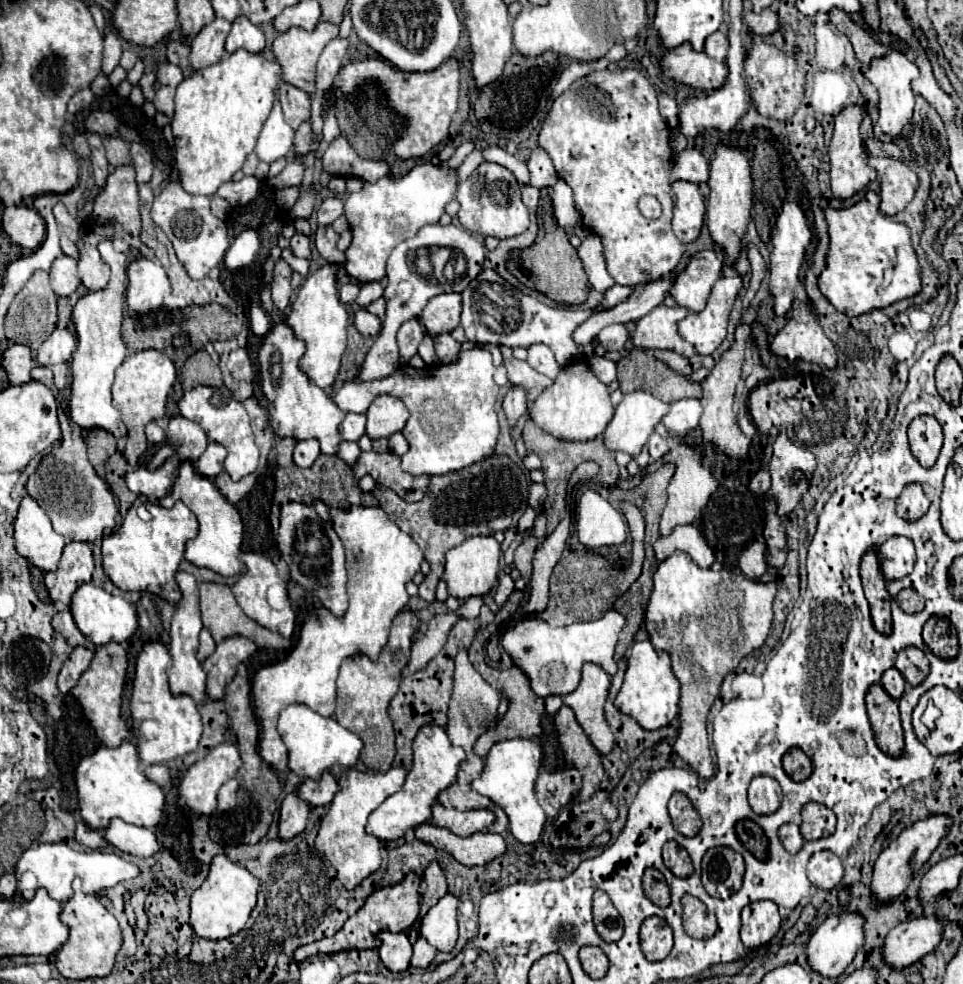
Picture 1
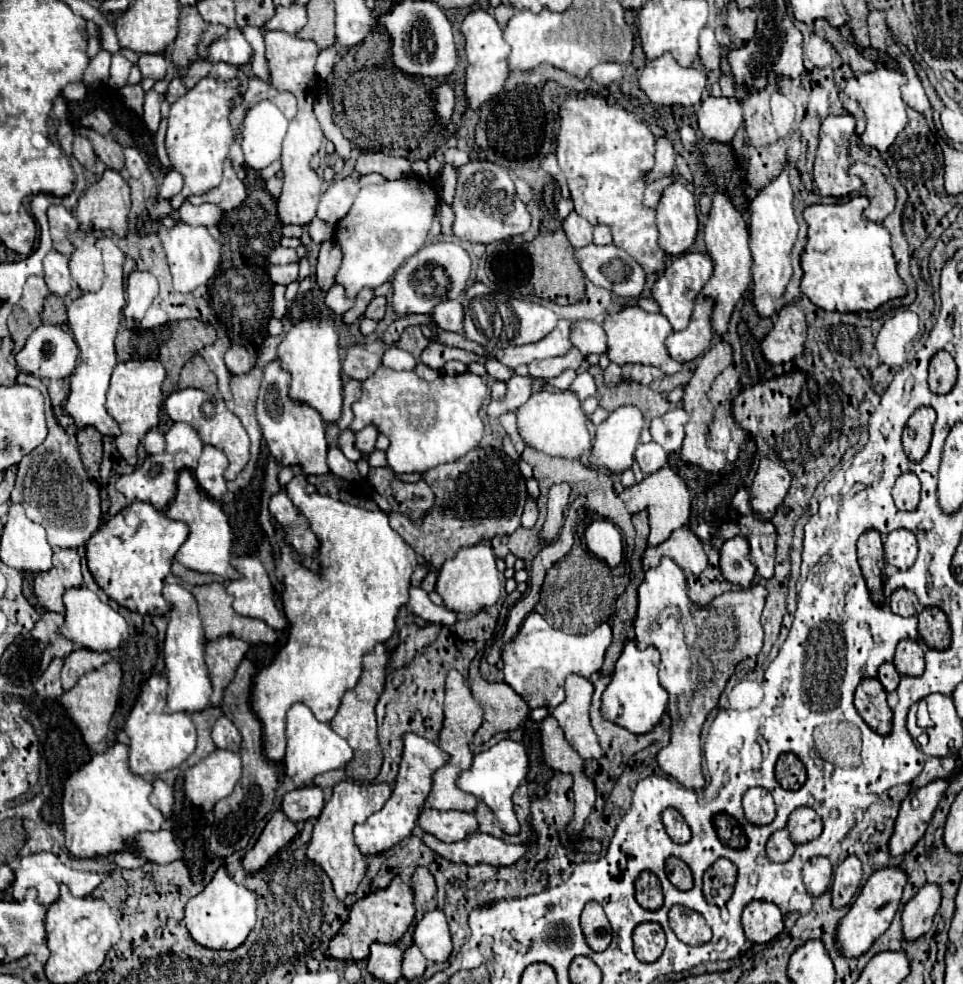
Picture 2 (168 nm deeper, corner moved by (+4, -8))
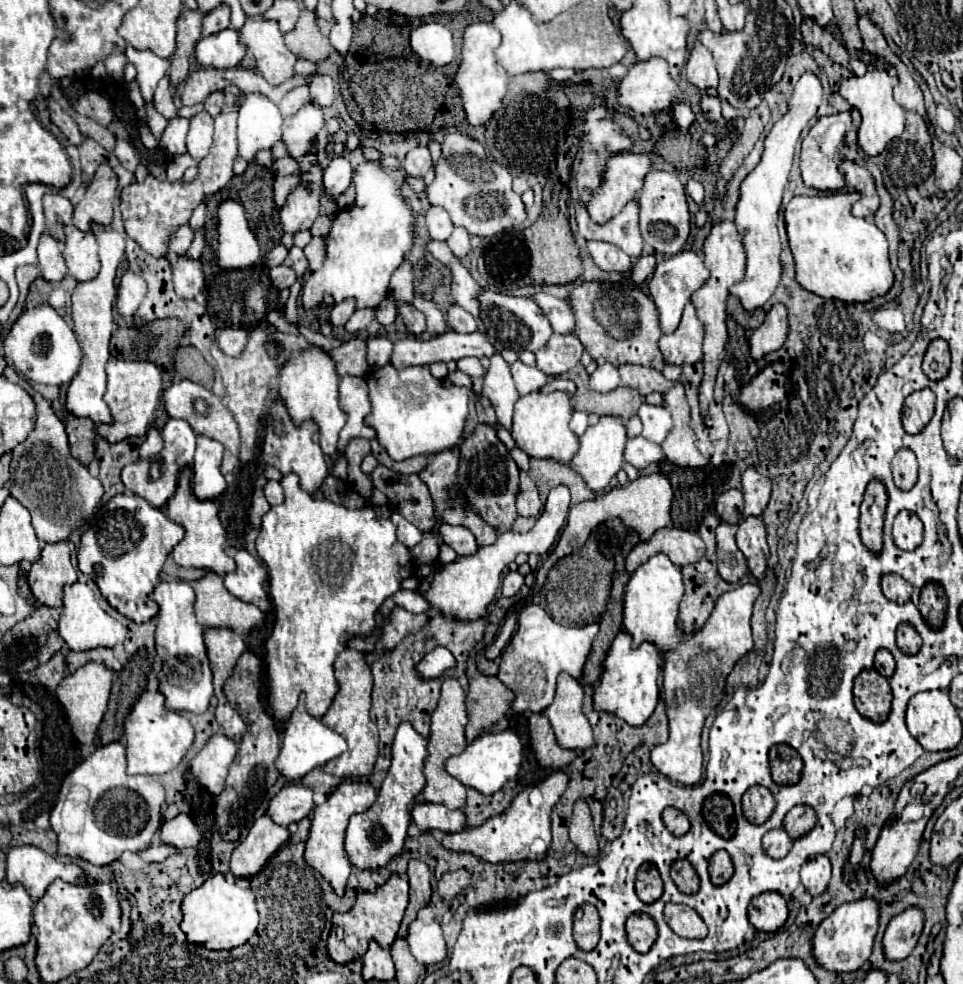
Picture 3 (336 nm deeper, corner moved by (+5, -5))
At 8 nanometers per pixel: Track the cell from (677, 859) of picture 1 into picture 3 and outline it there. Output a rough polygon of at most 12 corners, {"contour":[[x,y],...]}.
{"contour":[[676,860],[670,874],[684,894],[694,894],[700,886],[688,860]]}

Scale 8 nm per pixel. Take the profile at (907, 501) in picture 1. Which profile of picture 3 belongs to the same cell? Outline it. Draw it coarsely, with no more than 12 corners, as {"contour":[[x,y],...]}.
{"contour":[[900,450],[892,460],[894,484],[910,490],[918,480],[912,450]]}

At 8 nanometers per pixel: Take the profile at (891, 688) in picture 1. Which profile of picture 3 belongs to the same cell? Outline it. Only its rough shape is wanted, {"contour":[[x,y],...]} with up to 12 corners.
{"contour":[[878,650],[874,668],[884,678],[894,674],[896,662],[888,650]]}

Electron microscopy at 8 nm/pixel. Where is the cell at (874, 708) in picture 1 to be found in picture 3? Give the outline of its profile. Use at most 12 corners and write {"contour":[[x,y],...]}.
{"contour":[[876,670],[856,676],[854,706],[884,722],[892,690]]}

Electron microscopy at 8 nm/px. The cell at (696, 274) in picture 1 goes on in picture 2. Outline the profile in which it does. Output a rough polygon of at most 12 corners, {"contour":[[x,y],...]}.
{"contour":[[683,253],[651,295],[681,331],[713,273],[709,255]]}

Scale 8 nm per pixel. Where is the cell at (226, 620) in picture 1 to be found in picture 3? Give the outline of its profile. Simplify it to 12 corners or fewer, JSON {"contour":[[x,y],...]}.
{"contour":[[208,572],[190,586],[206,628],[238,634],[264,624],[262,610],[238,600],[222,576]]}

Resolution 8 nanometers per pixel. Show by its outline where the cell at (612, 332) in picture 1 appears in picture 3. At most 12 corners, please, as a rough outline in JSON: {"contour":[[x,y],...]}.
{"contour":[[538,292],[532,300],[556,334],[574,334],[576,318],[566,300]]}

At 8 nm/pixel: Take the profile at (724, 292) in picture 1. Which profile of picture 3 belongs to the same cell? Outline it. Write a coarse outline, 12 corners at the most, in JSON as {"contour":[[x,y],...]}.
{"contour":[[692,304],[672,334],[660,338],[668,364],[702,358],[704,326]]}

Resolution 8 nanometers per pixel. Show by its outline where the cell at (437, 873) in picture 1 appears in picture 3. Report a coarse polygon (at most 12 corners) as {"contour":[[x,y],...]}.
{"contour":[[410,860],[410,904],[397,936],[405,938],[418,910],[432,896],[432,874],[422,860]]}

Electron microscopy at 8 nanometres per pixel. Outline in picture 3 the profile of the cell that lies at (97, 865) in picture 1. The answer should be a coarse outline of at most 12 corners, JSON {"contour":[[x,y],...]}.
{"contour":[[36,846],[8,852],[6,880],[34,902],[56,878],[78,884],[80,866]]}

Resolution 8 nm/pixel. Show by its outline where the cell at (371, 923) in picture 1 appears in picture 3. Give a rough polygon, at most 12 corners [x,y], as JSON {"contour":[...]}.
{"contour":[[392,874],[374,894],[360,892],[334,914],[330,958],[348,964],[376,940],[390,948],[408,882]]}

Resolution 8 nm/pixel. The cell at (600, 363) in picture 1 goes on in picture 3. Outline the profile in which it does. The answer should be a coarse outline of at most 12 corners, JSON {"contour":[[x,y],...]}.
{"contour":[[554,380],[542,388],[542,392],[574,392],[574,380]]}

